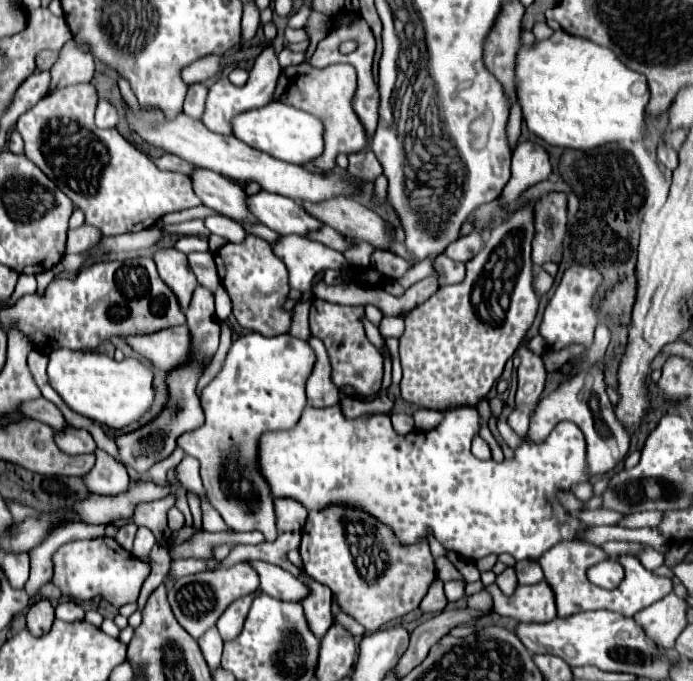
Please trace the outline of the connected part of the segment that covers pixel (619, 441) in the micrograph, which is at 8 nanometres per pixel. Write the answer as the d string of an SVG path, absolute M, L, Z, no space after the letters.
M603 363L585 367L577 375L559 383L559 387L555 387L549 395L545 395L537 403L537 407L531 411L531 423L529 423L527 437L535 443L543 443L559 421L571 421L585 435L589 473L591 475L607 475L627 455L629 431L615 417L613 405L611 405L607 391L605 391L605 381L601 375L595 375L595 373L603 373Z

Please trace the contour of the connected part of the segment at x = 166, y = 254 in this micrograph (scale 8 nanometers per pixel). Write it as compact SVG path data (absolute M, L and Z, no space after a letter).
M159 249L153 259L157 263L161 279L175 291L181 307L185 309L191 301L191 293L197 287L195 275L187 263L187 255L177 249Z

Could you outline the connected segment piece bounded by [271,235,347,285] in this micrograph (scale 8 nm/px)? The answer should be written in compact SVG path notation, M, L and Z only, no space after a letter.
M281 235L271 243L271 249L287 265L291 285L309 285L319 271L341 271L347 265L343 253L321 243L307 241L301 235Z

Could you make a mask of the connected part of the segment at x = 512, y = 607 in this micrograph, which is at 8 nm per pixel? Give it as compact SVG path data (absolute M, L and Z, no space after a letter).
M545 579L535 585L519 585L511 597L503 595L495 583L485 591L493 597L493 611L499 615L529 623L547 623L557 617L555 593Z

